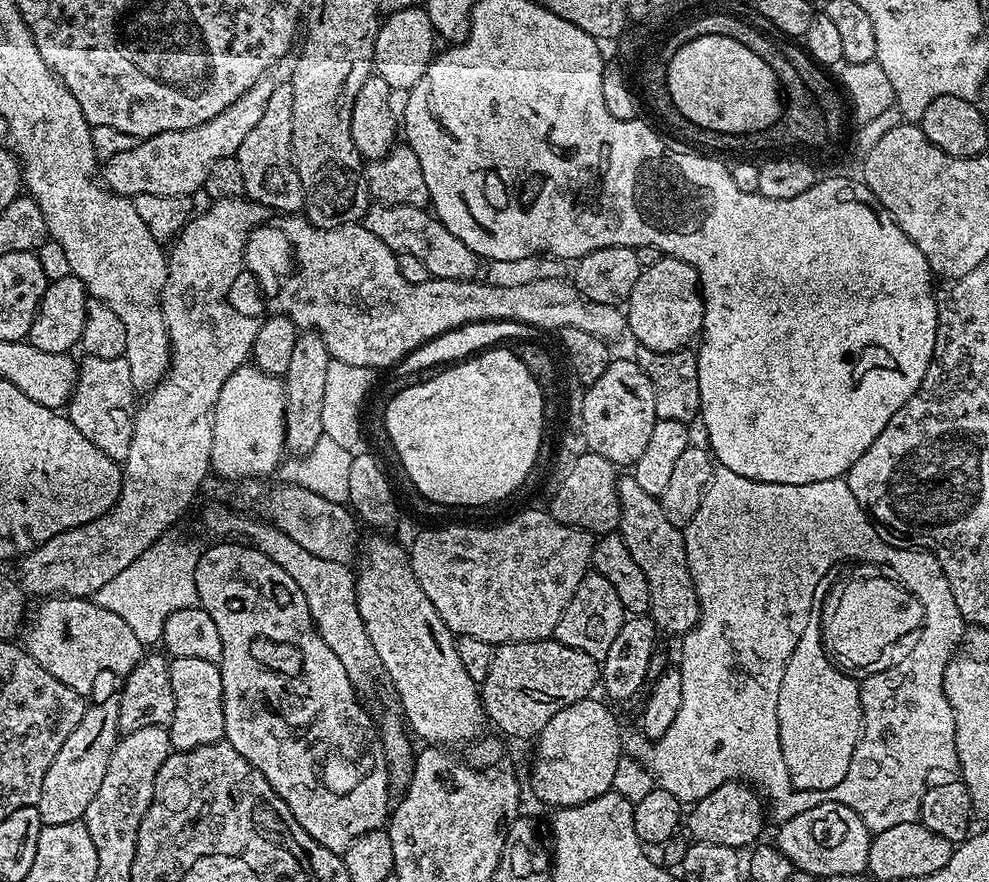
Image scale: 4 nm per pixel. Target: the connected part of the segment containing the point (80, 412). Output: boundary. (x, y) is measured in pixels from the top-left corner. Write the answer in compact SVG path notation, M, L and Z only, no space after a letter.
M85 355L83 359L78 364L72 398L66 405L68 421L78 426L78 430L82 430L82 434L102 450L102 454L123 462L126 454L130 454L130 438L136 421L134 409L138 404L134 378L130 378L130 362L124 355L118 358Z

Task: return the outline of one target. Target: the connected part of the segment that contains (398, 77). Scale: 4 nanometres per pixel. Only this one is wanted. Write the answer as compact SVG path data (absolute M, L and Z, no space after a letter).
M423 7L387 13L379 21L376 29L372 59L375 75L386 78L386 82L394 90L400 88L407 90L414 87L418 78L422 78L422 74L426 74L426 70L432 65L434 59L432 47L435 44L438 44L438 37L432 31L432 23Z

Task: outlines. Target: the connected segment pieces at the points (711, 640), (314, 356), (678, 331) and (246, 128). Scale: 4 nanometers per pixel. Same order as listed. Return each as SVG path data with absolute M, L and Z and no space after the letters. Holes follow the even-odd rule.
M717 467L704 491L698 514L690 518L682 531L690 578L694 578L694 590L700 603L700 616L696 625L682 636L684 645L680 648L678 661L682 674L682 710L678 710L678 718L674 718L674 726L670 726L666 734L651 745L646 757L655 787L692 806L706 798L706 794L714 794L718 786L738 780L759 789L770 805L770 812L802 814L802 810L810 810L810 806L816 804L814 792L794 790L789 783L786 759L780 749L778 692L786 664L806 627L817 577L837 557L863 556L866 564L872 560L892 564L892 568L896 568L896 572L900 572L900 576L916 588L916 597L924 611L924 622L915 637L916 645L909 650L908 656L899 657L900 672L896 672L896 676L888 676L888 684L884 684L900 708L896 708L896 712L888 708L888 692L880 692L880 704L876 704L876 708L880 708L880 716L872 720L872 825L868 831L875 834L890 830L890 826L902 826L902 822L919 821L925 785L929 783L928 775L935 768L952 773L958 768L954 742L956 723L944 696L944 667L953 655L952 647L964 636L966 622L954 603L950 582L944 576L936 555L887 544L872 525L858 498L850 494L850 486L844 478L805 484L767 484L742 478L742 474L734 474L734 470L729 468ZM876 728L880 728L880 732L888 732L888 748L892 748L904 764L912 764L912 768L908 768L912 776L904 776L910 786L909 792L904 792L904 788L892 788L892 772L876 772Z
M304 330L297 335L290 366L284 381L284 446L293 457L304 456L324 436L322 401L326 395L326 366L330 357L326 342L316 332Z
M661 255L654 266L641 271L634 290L626 301L627 331L639 347L659 352L679 352L697 339L704 324L704 297L700 295L700 279L686 262L673 256Z
M286 55L270 70L270 74L258 78L246 94L242 94L228 108L222 110L210 122L202 122L202 126L194 126L190 130L174 130L163 132L157 136L141 139L130 150L107 157L102 164L103 183L120 196L135 198L138 196L182 196L191 197L191 192L199 193L206 182L206 174L210 174L210 166L218 162L218 158L235 156L238 146L254 125L262 118L262 110L266 110L266 101L278 84L287 84L292 78L291 55Z

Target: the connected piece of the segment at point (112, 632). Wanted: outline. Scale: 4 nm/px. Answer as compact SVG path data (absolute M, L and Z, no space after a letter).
M49 596L37 604L40 605L36 613L33 616L31 613L23 629L22 647L44 670L50 670L58 682L66 682L70 690L82 697L91 697L92 683L103 672L113 672L117 678L129 676L146 655L146 646L134 635L134 630L118 614L106 610L106 606L98 606L95 599Z

